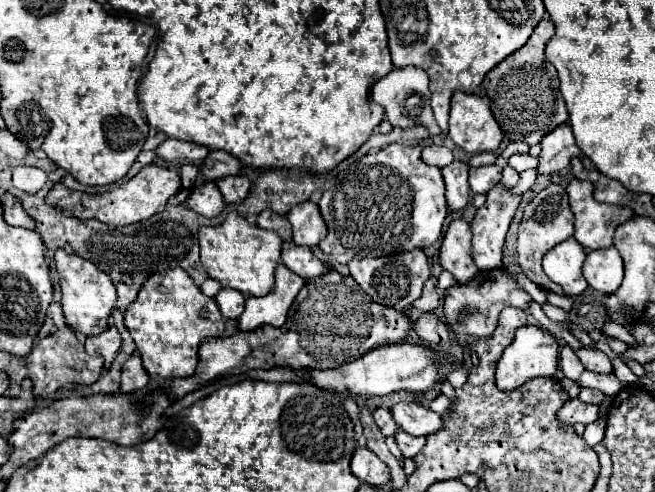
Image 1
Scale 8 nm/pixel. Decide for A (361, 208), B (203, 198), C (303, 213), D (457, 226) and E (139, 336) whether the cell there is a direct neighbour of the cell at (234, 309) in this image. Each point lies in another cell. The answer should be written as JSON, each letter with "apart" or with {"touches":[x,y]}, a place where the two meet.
{"A":"apart","B":"apart","C":"apart","D":"apart","E":{"touches":[219,308]}}

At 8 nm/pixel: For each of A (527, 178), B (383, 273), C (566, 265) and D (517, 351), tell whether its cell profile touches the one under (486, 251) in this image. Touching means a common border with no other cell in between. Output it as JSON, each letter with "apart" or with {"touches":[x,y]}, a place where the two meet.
{"A":{"touches":[514,193]},"B":"apart","C":"apart","D":"apart"}

